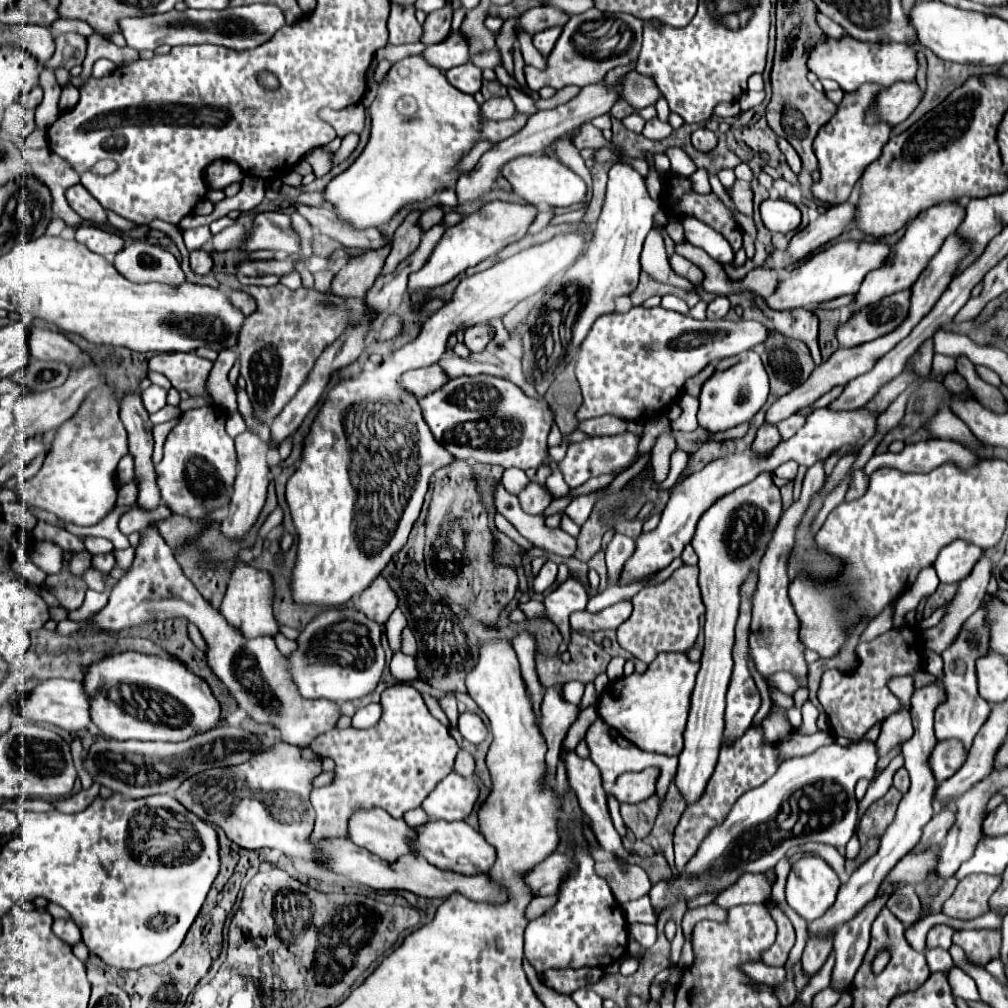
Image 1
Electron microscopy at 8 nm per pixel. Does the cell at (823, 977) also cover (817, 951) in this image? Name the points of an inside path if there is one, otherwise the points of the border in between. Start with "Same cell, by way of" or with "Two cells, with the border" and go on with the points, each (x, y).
Two cells, with the border (810, 978), (820, 971), (820, 968), (822, 968), (822, 966), (826, 963), (828, 956), (833, 951)

